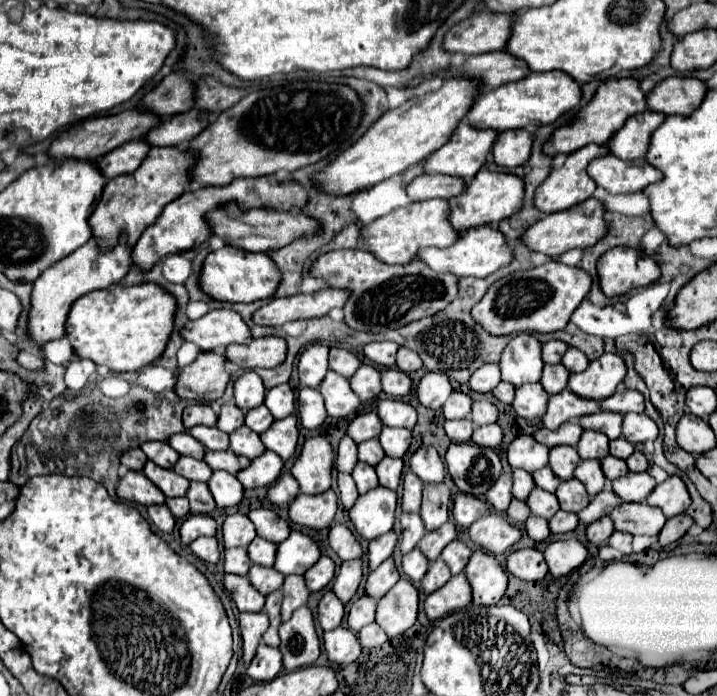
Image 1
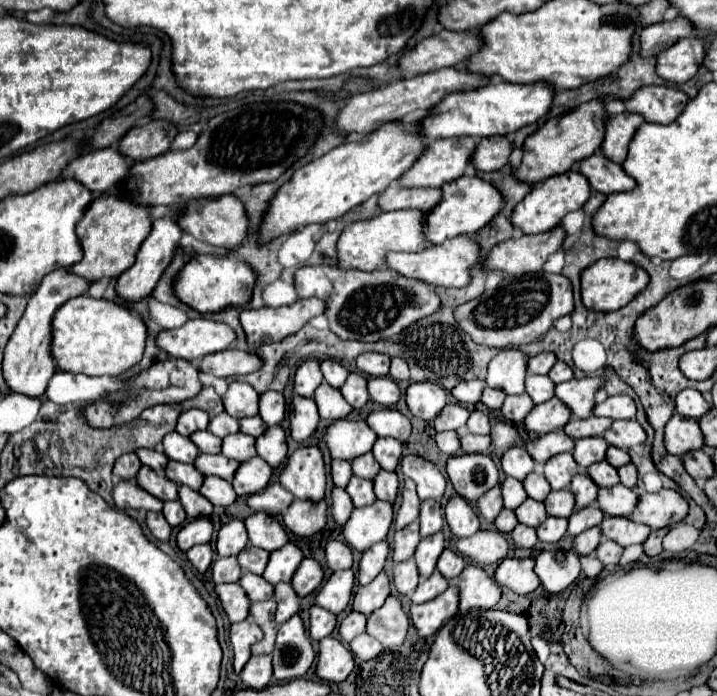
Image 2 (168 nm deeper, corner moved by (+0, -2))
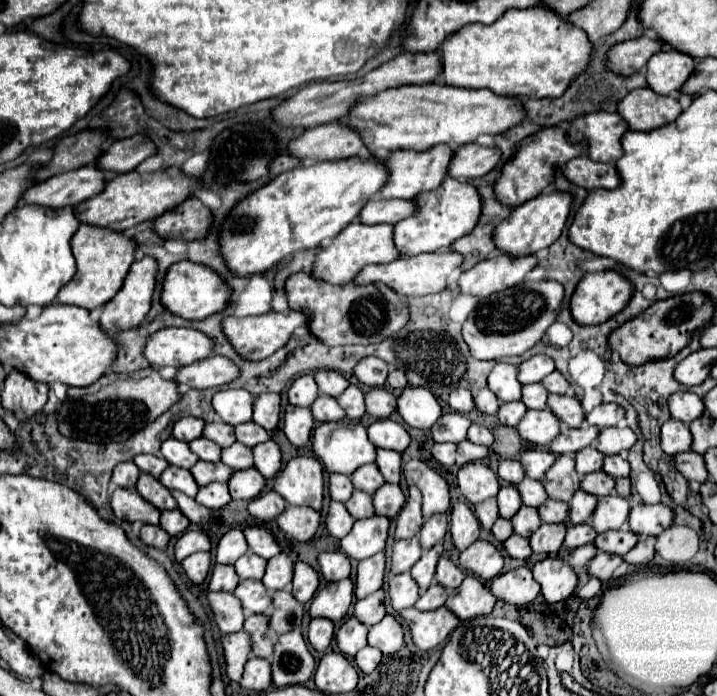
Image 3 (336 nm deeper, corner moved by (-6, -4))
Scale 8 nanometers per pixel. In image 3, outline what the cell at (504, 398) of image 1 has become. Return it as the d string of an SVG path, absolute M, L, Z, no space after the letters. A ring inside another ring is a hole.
M481 389L481 391L475 395L475 407L477 407L477 411L481 411L481 413L497 415L499 401L495 399L495 395L493 395L489 389Z

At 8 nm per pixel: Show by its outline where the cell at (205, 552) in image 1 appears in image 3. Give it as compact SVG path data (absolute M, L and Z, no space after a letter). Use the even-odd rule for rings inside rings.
M195 553L195 555L189 555L187 559L181 561L181 569L189 577L189 581L195 585L201 585L205 581L205 577L209 573L209 565L211 565L209 553Z

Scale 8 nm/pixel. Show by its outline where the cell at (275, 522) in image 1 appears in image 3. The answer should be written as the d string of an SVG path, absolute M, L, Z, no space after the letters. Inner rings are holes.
M249 527L249 529L245 529L243 533L245 533L245 541L247 541L249 549L251 549L255 555L259 555L259 557L263 557L263 559L271 559L271 557L275 557L275 555L281 553L279 543L277 543L275 537L273 537L271 533L267 533L265 529L261 529L261 527Z

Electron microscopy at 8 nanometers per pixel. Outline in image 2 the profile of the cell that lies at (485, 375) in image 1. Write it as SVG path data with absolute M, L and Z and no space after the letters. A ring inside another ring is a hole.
M471 379L471 381L461 381L451 395L459 401L459 403L477 403L481 399L481 393L485 389L485 381L481 379Z

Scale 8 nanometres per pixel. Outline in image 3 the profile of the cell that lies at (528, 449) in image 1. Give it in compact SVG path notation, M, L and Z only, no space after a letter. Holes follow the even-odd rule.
M501 461L497 475L499 475L499 479L503 479L503 481L507 481L511 485L519 483L519 479L525 477L523 475L523 467L517 461Z

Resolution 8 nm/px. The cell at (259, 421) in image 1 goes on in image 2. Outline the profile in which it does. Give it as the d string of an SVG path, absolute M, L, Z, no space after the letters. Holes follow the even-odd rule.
M255 415L255 417L245 417L245 419L241 419L241 431L243 433L249 433L249 435L253 435L253 437L259 437L259 435L263 435L265 431L267 431L267 423L259 417L259 415Z

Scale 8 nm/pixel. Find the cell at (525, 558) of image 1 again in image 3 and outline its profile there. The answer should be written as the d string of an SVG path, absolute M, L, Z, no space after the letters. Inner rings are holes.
M521 567L521 569L513 569L509 573L495 577L489 591L501 601L521 607L531 603L539 595L541 587L539 583L535 583L531 569Z

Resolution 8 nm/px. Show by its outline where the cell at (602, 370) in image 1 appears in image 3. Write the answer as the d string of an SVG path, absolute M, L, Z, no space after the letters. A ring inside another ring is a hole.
M549 395L547 407L567 427L581 427L585 413L573 395Z

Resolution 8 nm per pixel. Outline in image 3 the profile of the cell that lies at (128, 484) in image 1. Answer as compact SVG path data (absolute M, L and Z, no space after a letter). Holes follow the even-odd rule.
M115 489L111 501L111 511L117 519L121 521L141 521L141 523L149 523L149 525L159 525L159 511L155 511L155 507L151 507L151 503L147 503L137 491L131 489Z

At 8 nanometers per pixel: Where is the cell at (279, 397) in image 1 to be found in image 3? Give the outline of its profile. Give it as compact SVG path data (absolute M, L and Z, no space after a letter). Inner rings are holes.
M263 393L253 403L253 423L261 425L267 431L273 431L279 423L281 397L277 393Z

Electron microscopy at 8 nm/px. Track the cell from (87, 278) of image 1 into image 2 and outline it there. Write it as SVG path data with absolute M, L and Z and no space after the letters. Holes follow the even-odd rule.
M59 267L53 273L47 273L39 285L39 289L31 295L27 309L21 317L21 321L17 323L7 347L5 347L5 357L3 357L3 377L9 385L11 391L15 393L23 393L29 397L39 397L45 393L49 379L55 373L55 361L51 357L51 323L53 323L53 315L57 313L57 309L77 297L83 295L87 289L91 287L89 281L85 281L83 277L77 277L75 273L71 273L67 267Z

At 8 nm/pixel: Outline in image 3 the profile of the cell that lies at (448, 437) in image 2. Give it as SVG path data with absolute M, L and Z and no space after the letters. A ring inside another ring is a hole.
M435 443L431 449L431 455L443 467L455 465L455 445L453 443Z

